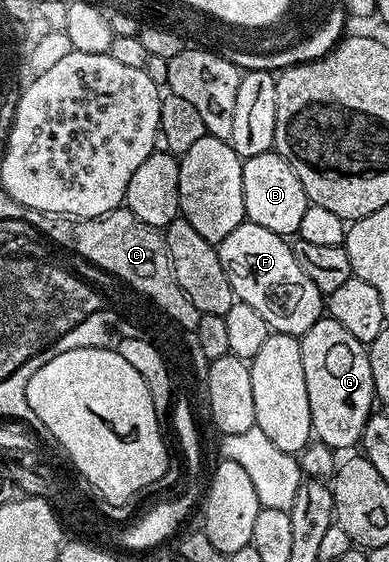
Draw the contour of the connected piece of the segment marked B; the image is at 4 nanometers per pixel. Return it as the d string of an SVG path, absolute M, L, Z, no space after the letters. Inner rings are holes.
M271 149L242 160L242 188L249 222L264 225L264 229L272 229L272 233L283 237L297 236L308 200L300 177L296 177L292 165L288 165L282 155Z

